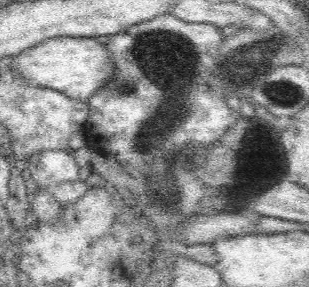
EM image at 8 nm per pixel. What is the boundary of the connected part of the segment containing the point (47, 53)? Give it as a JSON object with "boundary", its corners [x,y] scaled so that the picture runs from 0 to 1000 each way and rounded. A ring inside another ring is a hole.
{"boundary":[[[175,132],[45,195],[32,244],[58,251],[91,300],[162,307],[201,321],[227,348],[285,355],[304,321],[317,321],[317,307],[330,307],[343,279],[369,265],[369,209],[343,160],[304,132]]]}

